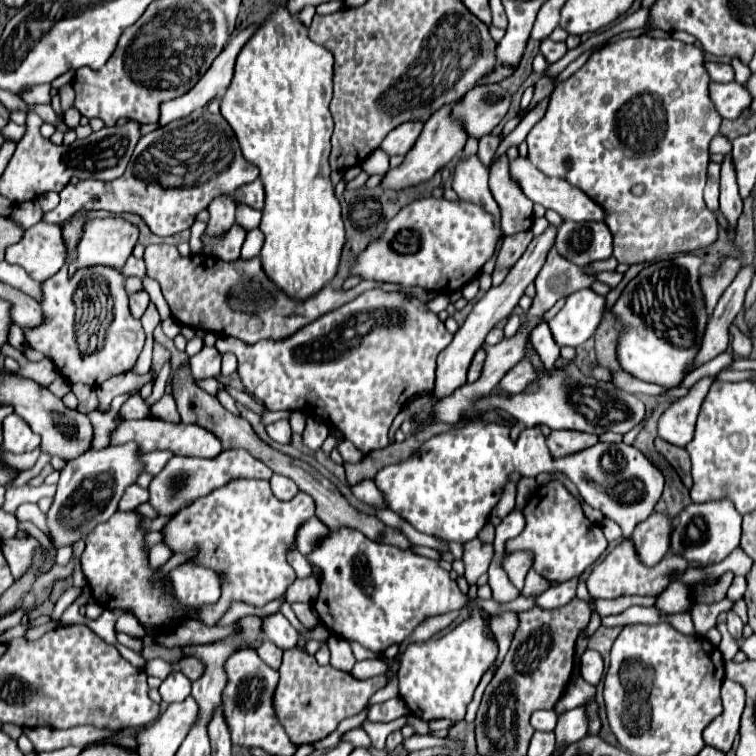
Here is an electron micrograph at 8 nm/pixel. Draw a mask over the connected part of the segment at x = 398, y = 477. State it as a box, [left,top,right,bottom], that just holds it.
[375,419,515,543]

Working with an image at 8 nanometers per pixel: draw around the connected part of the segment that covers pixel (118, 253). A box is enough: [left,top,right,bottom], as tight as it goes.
[69,217,139,277]

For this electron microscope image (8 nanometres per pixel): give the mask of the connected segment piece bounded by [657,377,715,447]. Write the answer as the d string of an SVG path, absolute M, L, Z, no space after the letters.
M715 377L699 379L683 399L677 399L663 411L657 423L657 433L663 441L669 441L671 445L677 445L677 447L685 447L693 439L699 409L713 381Z

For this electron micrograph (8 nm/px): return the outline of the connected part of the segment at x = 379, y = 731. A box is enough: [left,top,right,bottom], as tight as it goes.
[361,717,407,749]

